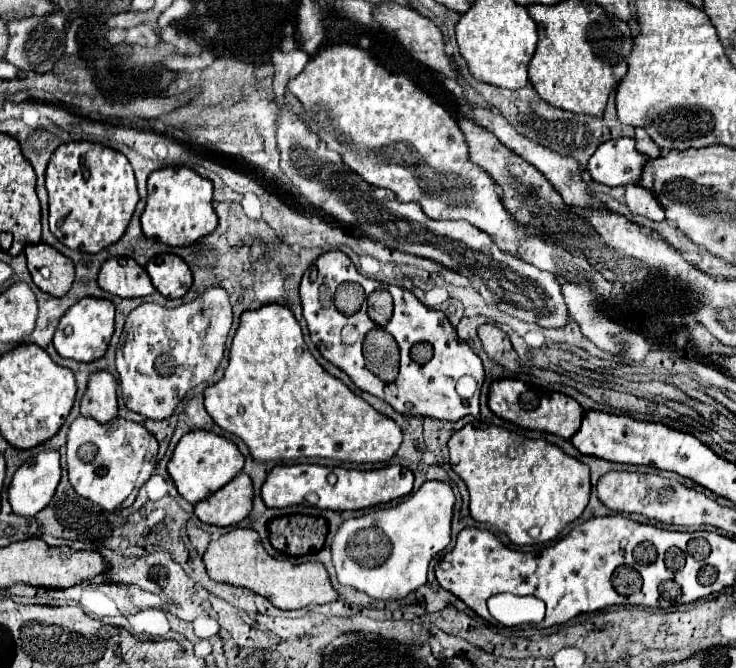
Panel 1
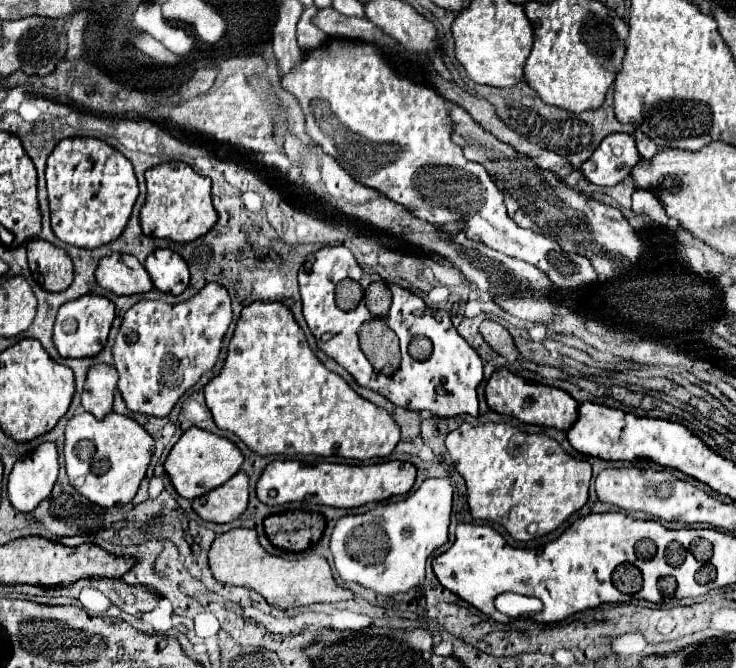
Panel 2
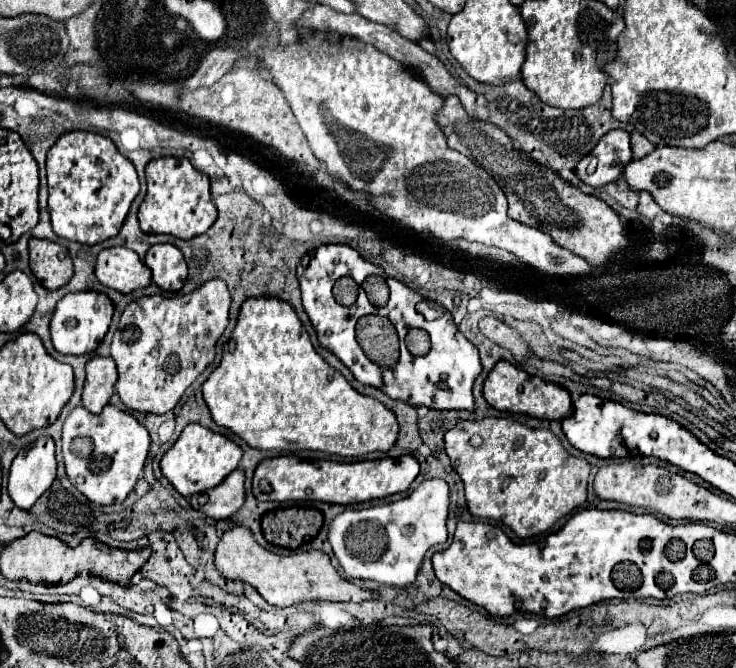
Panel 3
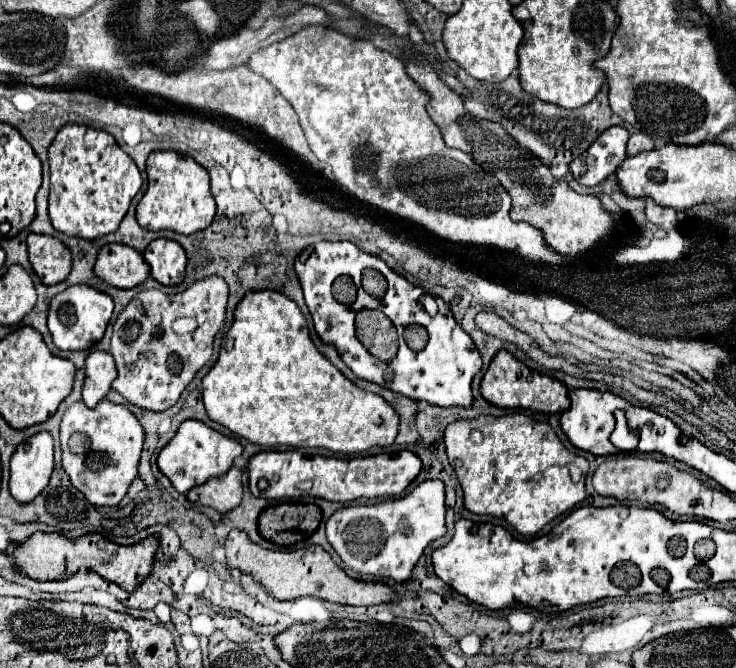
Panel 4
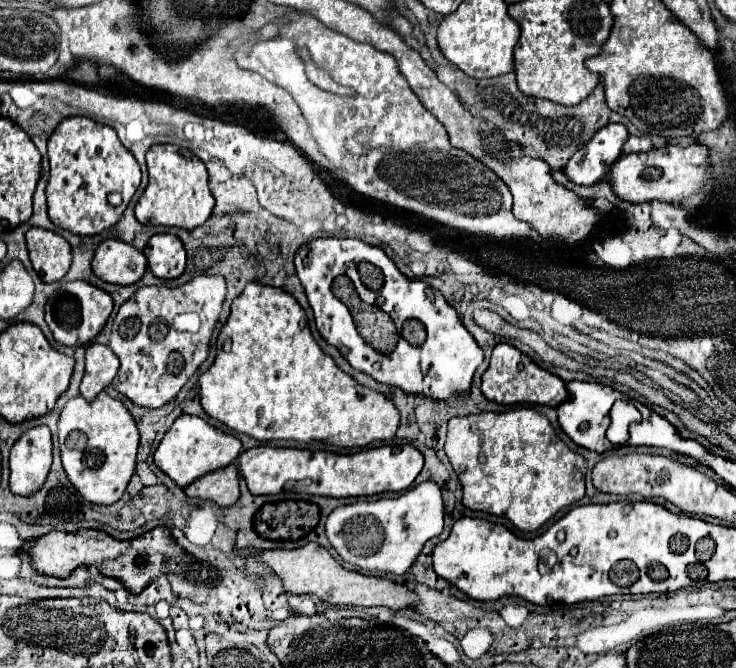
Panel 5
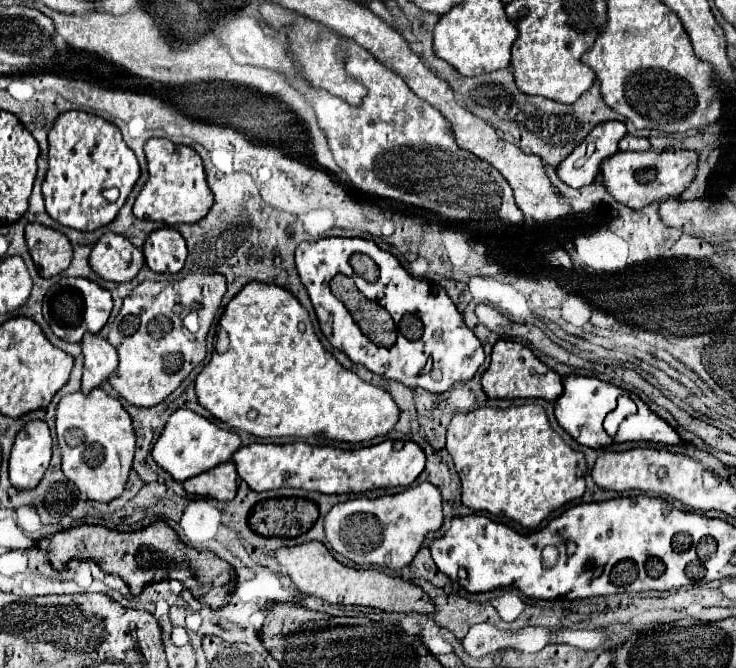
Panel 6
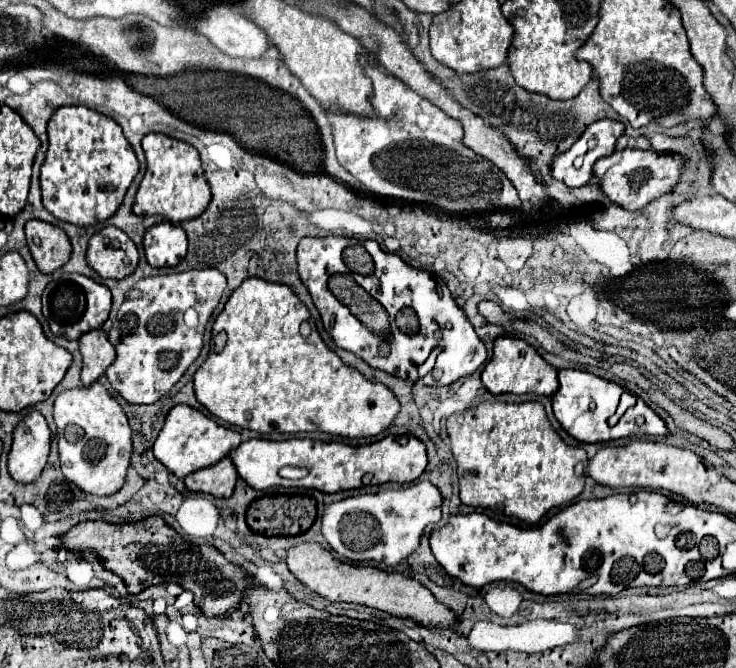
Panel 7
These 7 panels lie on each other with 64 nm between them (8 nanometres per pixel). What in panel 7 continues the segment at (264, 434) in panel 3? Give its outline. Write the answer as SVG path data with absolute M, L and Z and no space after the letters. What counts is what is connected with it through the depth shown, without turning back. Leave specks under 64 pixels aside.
M248 278L228 298L222 312L216 316L212 334L226 332L226 346L222 352L210 352L206 362L194 374L196 398L216 418L236 424L240 428L254 430L258 434L268 432L328 432L348 438L368 438L382 434L400 412L400 402L394 392L380 382L364 378L356 368L344 364L336 352L332 352L320 334L314 330L310 336L300 334L300 324L310 318L308 308L286 284Z

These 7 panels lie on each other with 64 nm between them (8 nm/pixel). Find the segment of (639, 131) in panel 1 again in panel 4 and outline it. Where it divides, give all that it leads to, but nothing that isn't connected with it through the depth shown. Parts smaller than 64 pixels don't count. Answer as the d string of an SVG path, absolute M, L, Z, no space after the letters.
M632 134L630 140L628 140L628 146L626 146L626 152L628 156L632 154L638 154L638 152L644 152L644 150L652 150L654 148L654 142L650 140L650 136L646 134Z

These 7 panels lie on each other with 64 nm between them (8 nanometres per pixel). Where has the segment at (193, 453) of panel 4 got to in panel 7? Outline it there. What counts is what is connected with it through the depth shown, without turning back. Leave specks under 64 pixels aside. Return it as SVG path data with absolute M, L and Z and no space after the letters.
M176 404L168 416L166 422L154 442L154 456L178 478L184 478L200 468L206 468L210 464L216 464L220 458L228 456L230 450L234 450L242 442L240 432L226 428L218 424L216 420L204 416L200 410L188 406L188 404Z

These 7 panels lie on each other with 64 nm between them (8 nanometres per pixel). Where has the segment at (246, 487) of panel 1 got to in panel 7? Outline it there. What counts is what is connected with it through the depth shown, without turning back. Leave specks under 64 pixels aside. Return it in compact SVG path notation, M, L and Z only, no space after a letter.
M228 456L216 462L214 466L192 472L184 478L188 490L212 494L216 498L230 498L234 492L236 480L238 480L238 472Z

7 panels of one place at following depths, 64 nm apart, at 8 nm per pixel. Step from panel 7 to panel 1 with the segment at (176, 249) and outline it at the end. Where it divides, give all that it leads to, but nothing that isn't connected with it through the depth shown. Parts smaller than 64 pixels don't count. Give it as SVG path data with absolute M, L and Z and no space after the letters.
M160 254L146 264L146 272L160 294L166 298L182 298L192 286L192 272L176 254Z

